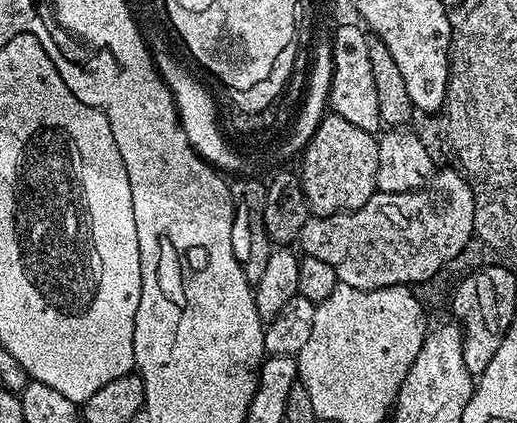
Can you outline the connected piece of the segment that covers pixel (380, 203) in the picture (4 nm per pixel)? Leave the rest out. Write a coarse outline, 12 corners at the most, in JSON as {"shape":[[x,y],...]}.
{"shape":[[460,172],[310,216],[299,245],[343,285],[427,281],[463,251]]}

